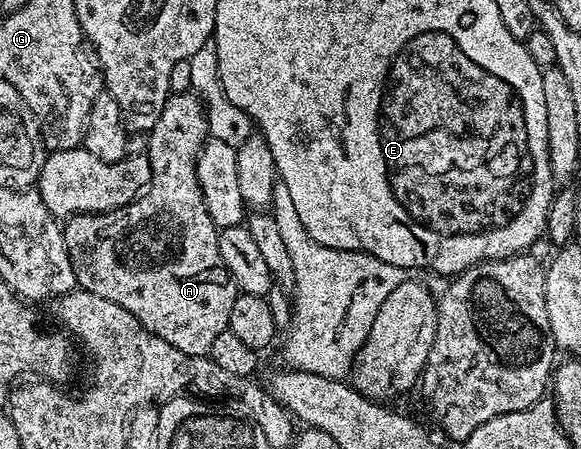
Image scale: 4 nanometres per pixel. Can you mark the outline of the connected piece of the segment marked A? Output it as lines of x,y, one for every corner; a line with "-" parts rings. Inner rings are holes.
172,93
166,104
161,108
161,116
149,127
151,134
147,138
145,153
151,165
151,180
147,184
147,189
139,197
134,198
127,206
122,206
119,210
109,210
105,214
75,214
62,223
61,229
65,248
69,256
69,263
72,264
73,276
75,277
78,289
93,292
93,296
105,296
105,300
113,300
113,304
121,304
125,312
133,312
137,320
149,332
153,332
161,340
173,344
186,354
196,356
210,355
213,348
213,340
216,336
221,336
221,332
227,329
229,324
229,312
233,312
233,300
237,293
235,281
231,278
230,272
225,268
221,260
221,248
219,247
220,227
209,216
209,210
205,208
205,200
201,192
201,184
197,180
197,160
203,150
203,143
207,141
207,114
203,110
203,103
199,101
194,93
187,94

